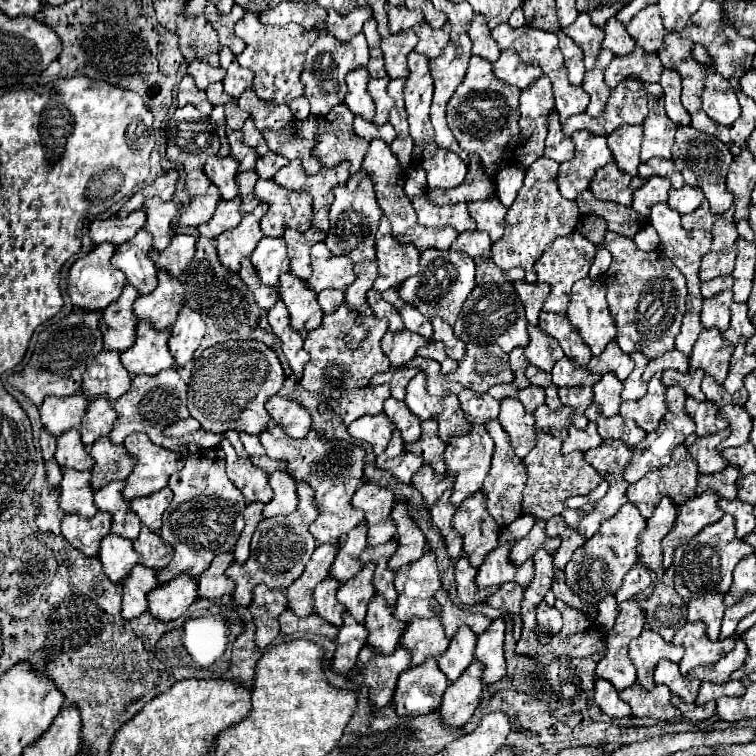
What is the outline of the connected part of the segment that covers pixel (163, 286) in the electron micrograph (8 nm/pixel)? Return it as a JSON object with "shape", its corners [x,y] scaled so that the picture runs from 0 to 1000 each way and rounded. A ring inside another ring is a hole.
{"shape":[[[210,357],[208,370],[210,378],[200,389],[179,397],[176,413],[184,423],[200,423],[205,437],[221,437],[231,426],[237,410],[245,405],[245,392],[234,368],[224,368],[216,362],[216,357]]]}

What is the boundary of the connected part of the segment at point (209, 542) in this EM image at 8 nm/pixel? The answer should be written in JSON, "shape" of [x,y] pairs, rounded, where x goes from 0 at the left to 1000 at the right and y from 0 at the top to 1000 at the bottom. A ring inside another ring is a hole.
{"shape":[[[292,593],[250,603],[242,622],[224,632],[224,646],[229,651],[229,664],[216,680],[210,706],[229,725],[229,741],[224,749],[208,757],[210,772],[226,770],[237,759],[263,765],[263,759],[276,751],[287,733],[308,728],[324,693],[324,659],[298,627],[298,601],[292,601]]]}

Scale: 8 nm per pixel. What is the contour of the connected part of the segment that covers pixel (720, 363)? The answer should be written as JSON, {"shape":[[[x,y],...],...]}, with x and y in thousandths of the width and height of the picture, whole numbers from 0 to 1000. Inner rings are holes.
{"shape":[[[943,434],[930,437],[917,460],[911,492],[927,489],[930,495],[946,500],[946,505],[956,508],[962,500],[967,466],[970,466],[970,460],[964,458],[964,452],[959,452],[954,447],[954,442],[948,437],[943,437]]]}

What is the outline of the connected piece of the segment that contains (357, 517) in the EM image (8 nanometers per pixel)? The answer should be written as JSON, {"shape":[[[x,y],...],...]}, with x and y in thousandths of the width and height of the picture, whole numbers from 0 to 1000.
{"shape":[[[356,563],[351,571],[345,571],[343,579],[356,606],[377,608],[382,614],[380,616],[382,627],[388,627],[388,632],[393,635],[398,632],[406,635],[417,648],[417,664],[427,680],[409,696],[409,701],[419,714],[419,720],[448,722],[451,714],[456,714],[459,706],[467,701],[467,696],[475,696],[480,688],[480,680],[464,669],[464,656],[480,640],[480,606],[483,606],[480,593],[451,582],[443,585],[422,582],[417,569],[411,569],[398,582],[390,582],[377,577],[372,563]]]}

